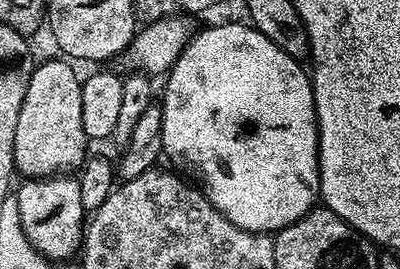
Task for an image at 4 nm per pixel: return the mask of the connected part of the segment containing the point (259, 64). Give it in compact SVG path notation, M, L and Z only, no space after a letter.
M244 23L244 25L211 25L208 29L203 29L194 34L191 40L188 41L187 46L181 51L181 55L177 59L177 63L166 74L167 86L161 89L161 104L163 106L163 152L166 160L171 160L172 166L175 165L192 165L195 168L195 173L199 176L198 184L201 186L203 194L209 199L209 203L213 203L213 207L217 207L217 211L221 211L221 215L225 215L225 219L229 219L229 223L233 223L237 227L241 227L250 233L266 233L274 235L280 229L289 227L289 223L293 223L297 219L301 219L309 212L310 209L316 208L317 202L320 200L319 196L319 121L315 117L315 100L313 99L313 87L311 86L311 79L306 68L303 69L298 60L289 55L285 55L285 51L281 51L281 47L277 47L277 43L273 43L273 39L265 39L265 35L261 35L261 31L257 31L254 25Z

